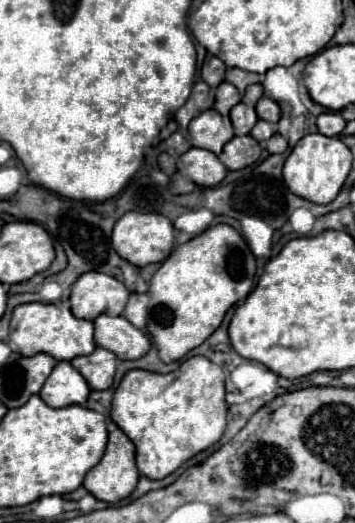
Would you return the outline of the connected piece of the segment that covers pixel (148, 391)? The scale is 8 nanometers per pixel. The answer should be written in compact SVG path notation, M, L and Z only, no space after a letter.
M180 365L172 373L152 373L144 369L132 369L124 375L112 397L112 421L130 437L136 445L136 467L148 479L164 479L174 473L196 453L212 447L224 433L228 405L224 373L218 365Z

